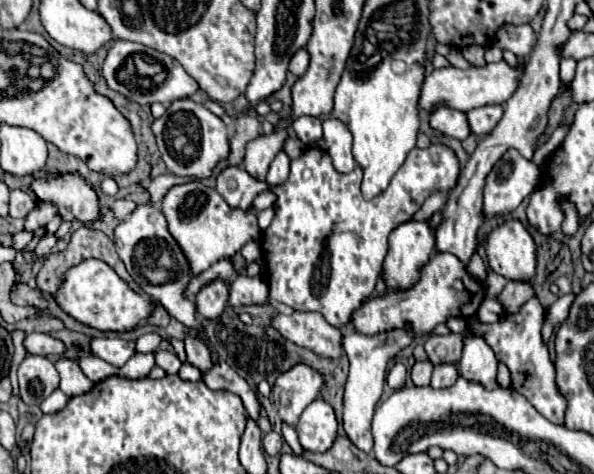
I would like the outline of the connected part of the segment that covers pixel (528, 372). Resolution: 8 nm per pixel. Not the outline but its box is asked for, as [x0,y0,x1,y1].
[468,296,566,424]

